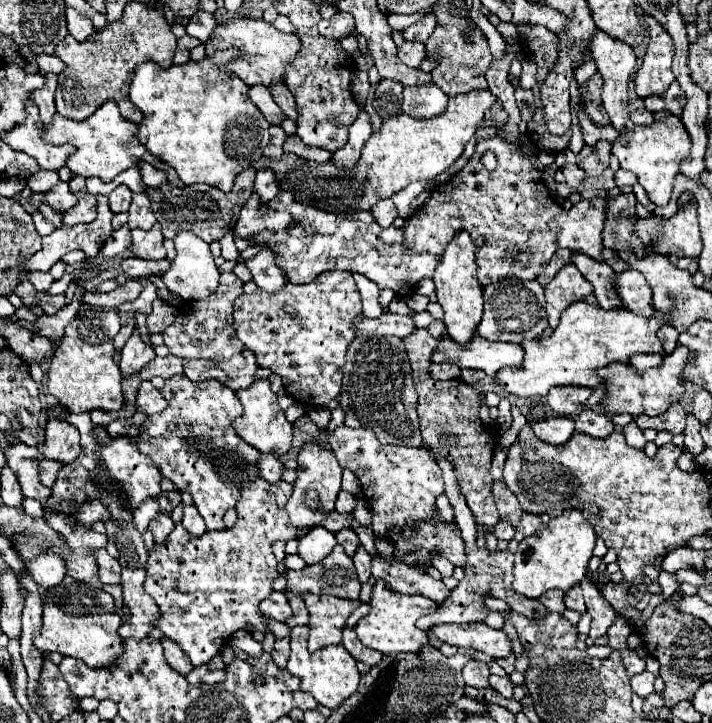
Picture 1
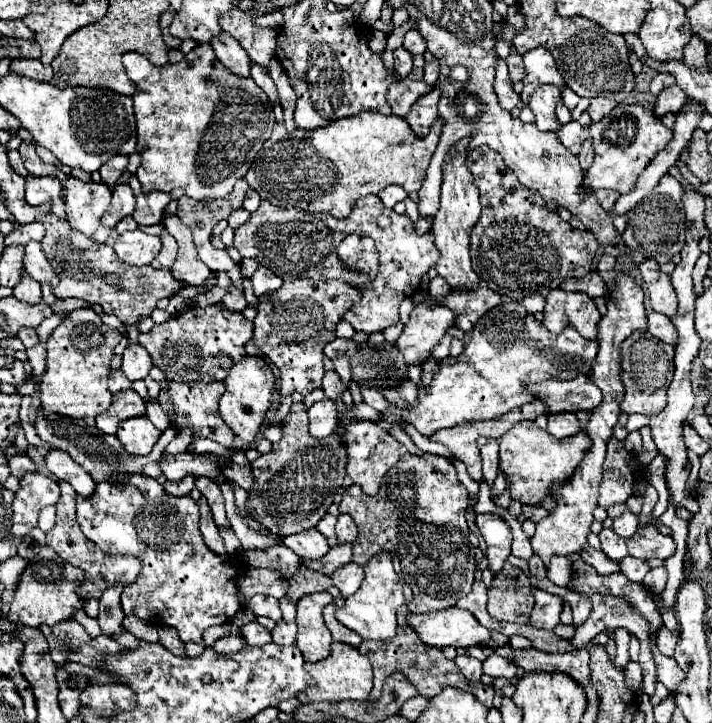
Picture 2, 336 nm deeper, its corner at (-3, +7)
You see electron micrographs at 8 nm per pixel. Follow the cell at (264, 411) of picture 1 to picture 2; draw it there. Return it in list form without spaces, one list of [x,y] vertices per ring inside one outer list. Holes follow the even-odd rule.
[[[248,355],[230,369],[224,381],[226,393],[220,397],[220,407],[218,407],[220,417],[236,433],[236,437],[246,445],[250,445],[256,439],[260,425],[266,413],[270,411],[272,395],[274,395],[274,381],[276,381],[274,373],[266,365],[266,361],[262,361],[260,357],[248,357]]]

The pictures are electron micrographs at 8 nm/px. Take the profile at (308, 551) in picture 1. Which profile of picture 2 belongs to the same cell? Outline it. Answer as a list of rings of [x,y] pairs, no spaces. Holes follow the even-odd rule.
[[[306,529],[306,531],[294,533],[290,537],[284,537],[282,543],[302,559],[320,559],[330,551],[324,535],[318,529]]]

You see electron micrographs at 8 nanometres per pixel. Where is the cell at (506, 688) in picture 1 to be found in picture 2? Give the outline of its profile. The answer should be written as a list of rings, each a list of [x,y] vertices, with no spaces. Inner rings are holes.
[[[492,653],[484,661],[484,673],[490,677],[504,677],[504,679],[514,679],[516,677],[516,665],[496,653]]]

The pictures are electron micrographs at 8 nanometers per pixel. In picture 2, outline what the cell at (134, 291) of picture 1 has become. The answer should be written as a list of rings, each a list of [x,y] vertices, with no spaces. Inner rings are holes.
[[[38,241],[28,243],[26,255],[24,255],[24,269],[40,285],[48,283],[50,287],[54,287],[58,283],[58,273],[52,269],[52,265],[46,259],[46,255],[44,255],[44,251],[42,251],[42,247],[40,247]]]

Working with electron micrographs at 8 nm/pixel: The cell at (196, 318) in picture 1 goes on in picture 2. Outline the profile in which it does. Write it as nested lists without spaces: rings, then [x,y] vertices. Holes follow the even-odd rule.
[[[218,305],[188,307],[184,313],[170,317],[166,323],[156,325],[150,333],[140,335],[140,345],[150,353],[168,379],[174,381],[224,381],[228,369],[246,357],[246,343],[252,339],[252,321],[242,311],[230,311]]]

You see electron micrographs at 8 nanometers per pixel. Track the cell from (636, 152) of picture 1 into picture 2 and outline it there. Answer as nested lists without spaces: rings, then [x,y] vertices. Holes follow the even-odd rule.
[[[618,105],[600,123],[592,123],[590,133],[594,139],[594,163],[586,171],[584,185],[594,191],[596,189],[616,189],[620,193],[634,191],[642,171],[672,141],[672,131],[662,123],[662,119],[640,105]]]

